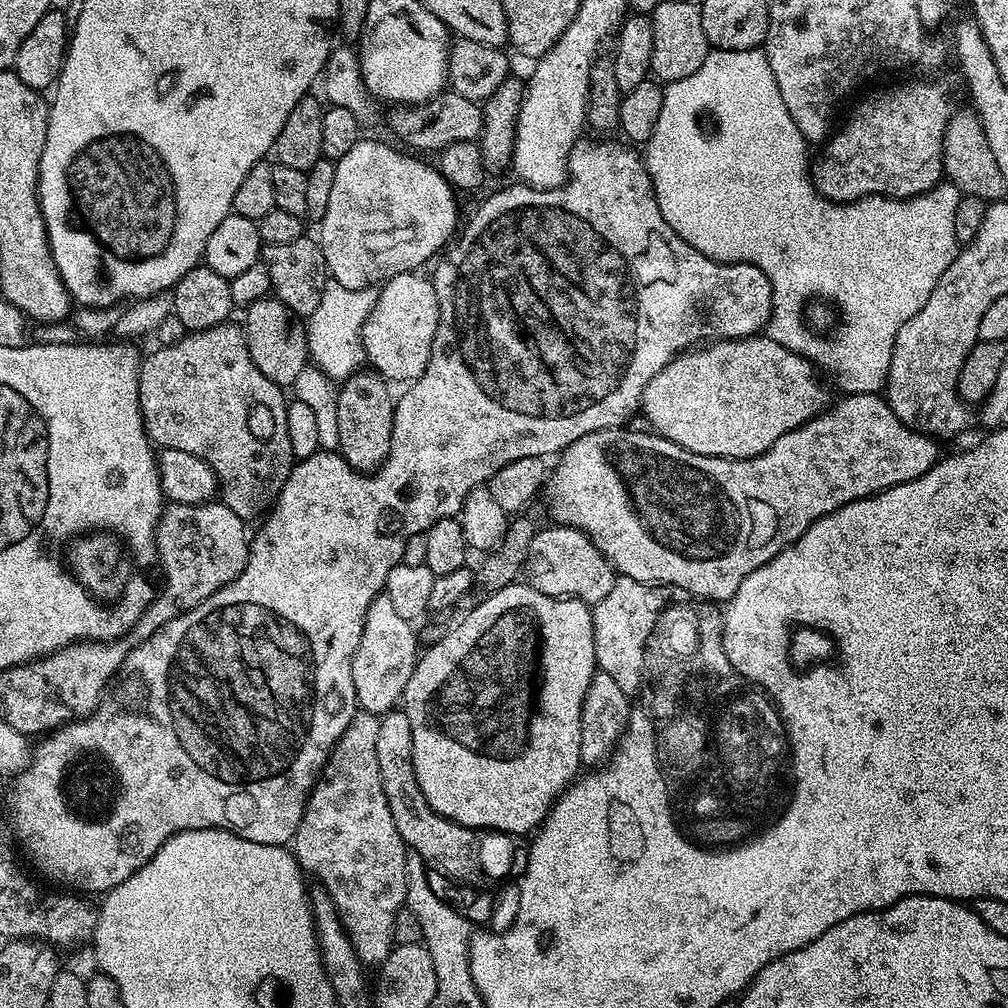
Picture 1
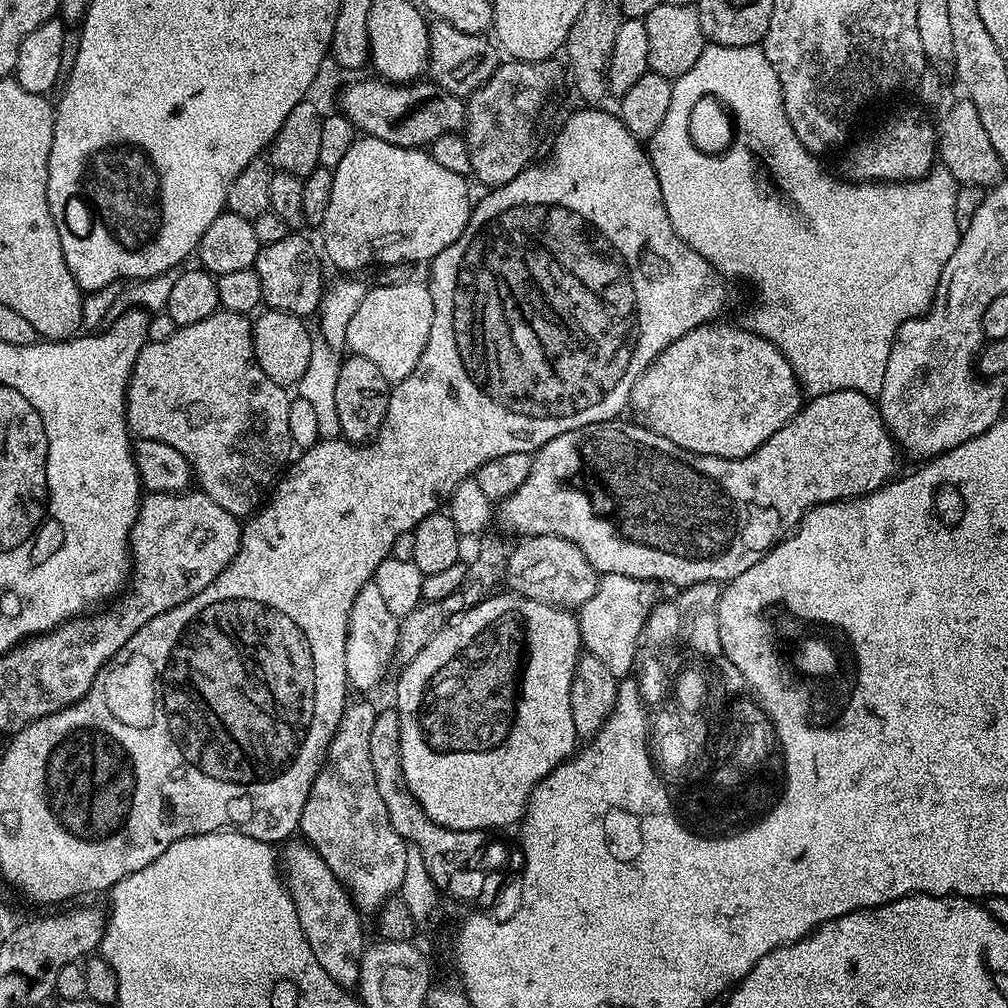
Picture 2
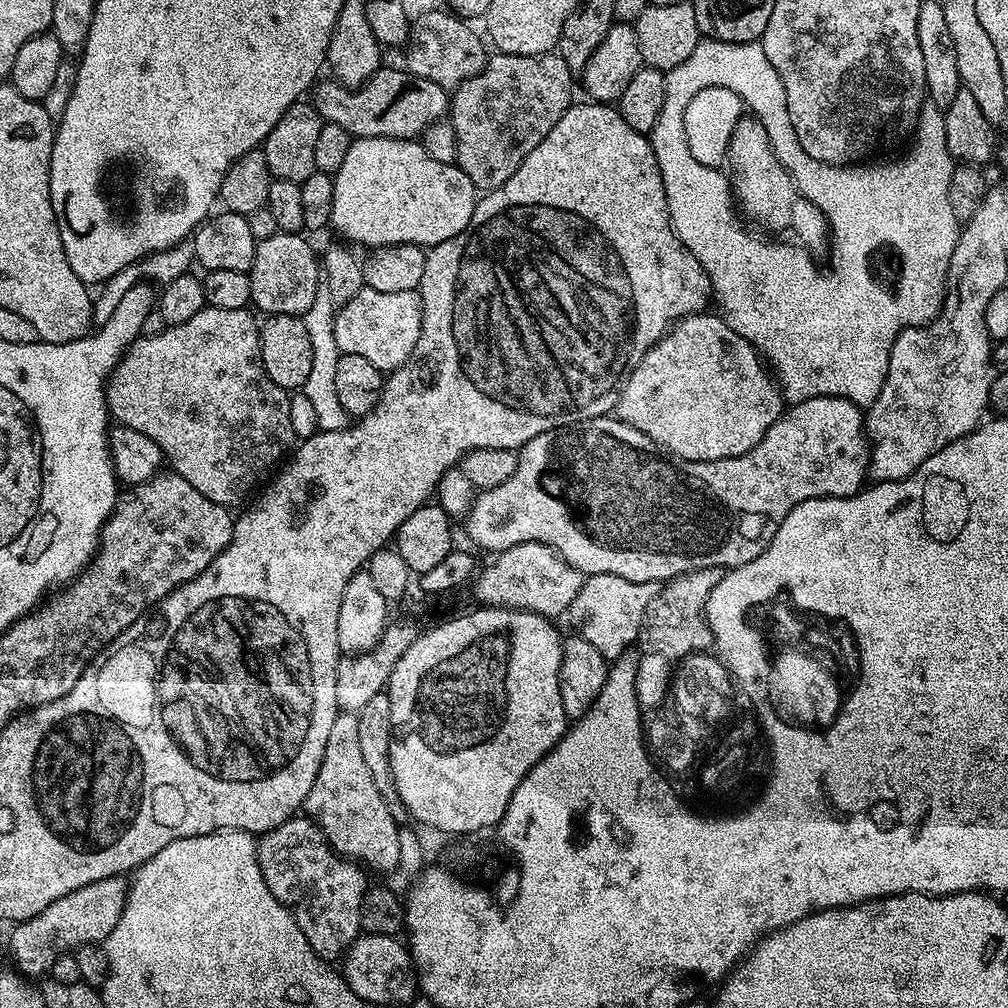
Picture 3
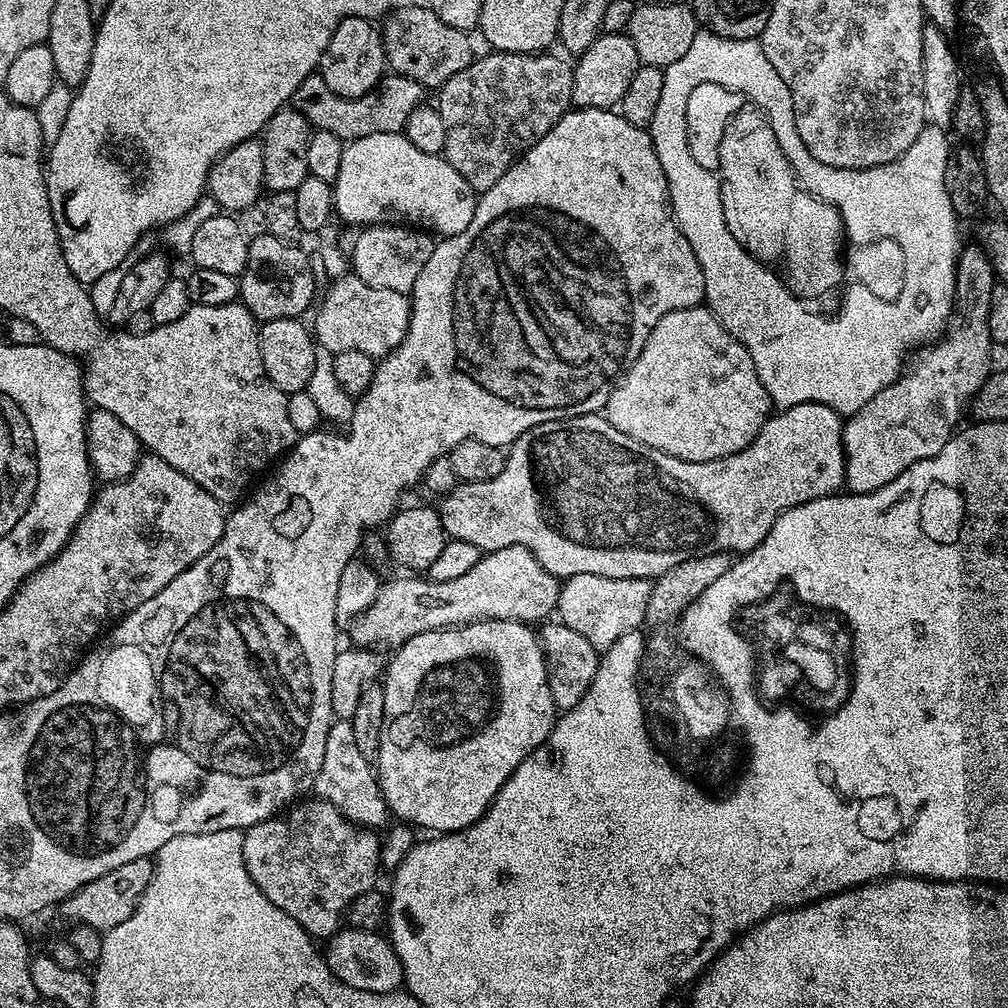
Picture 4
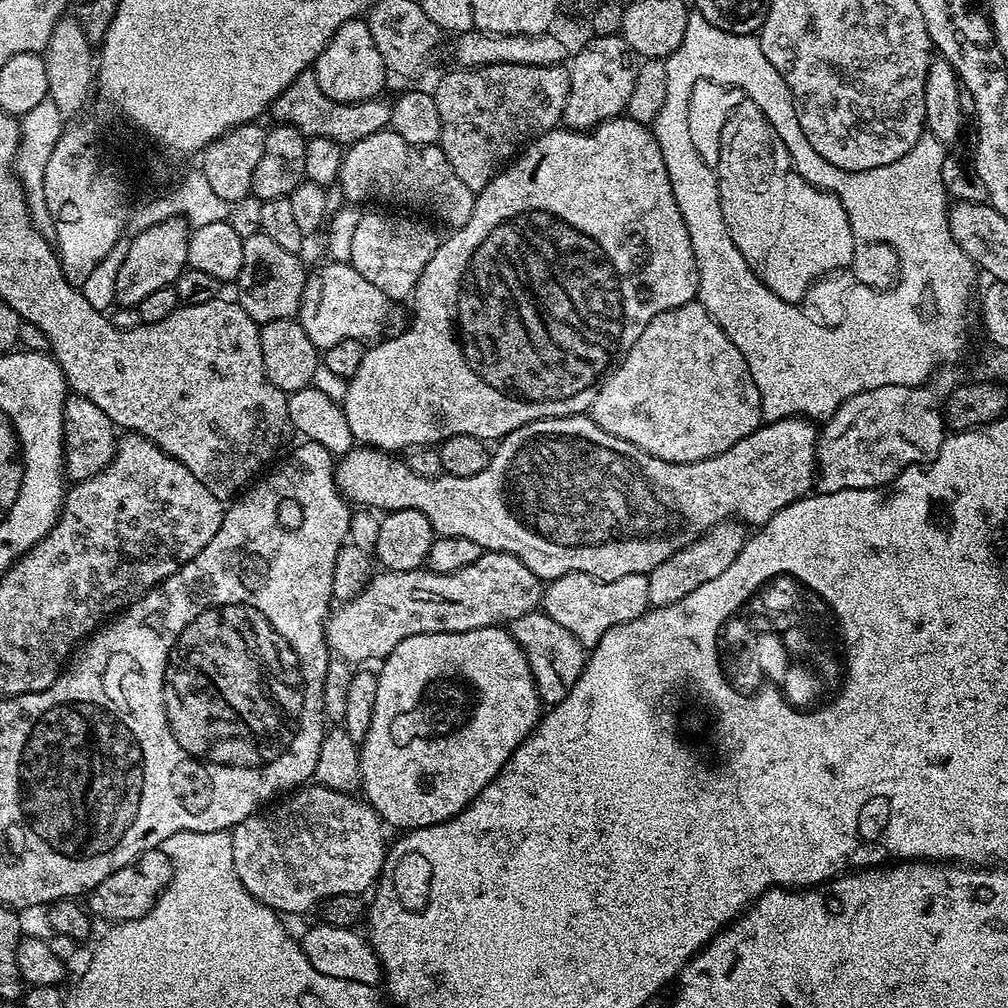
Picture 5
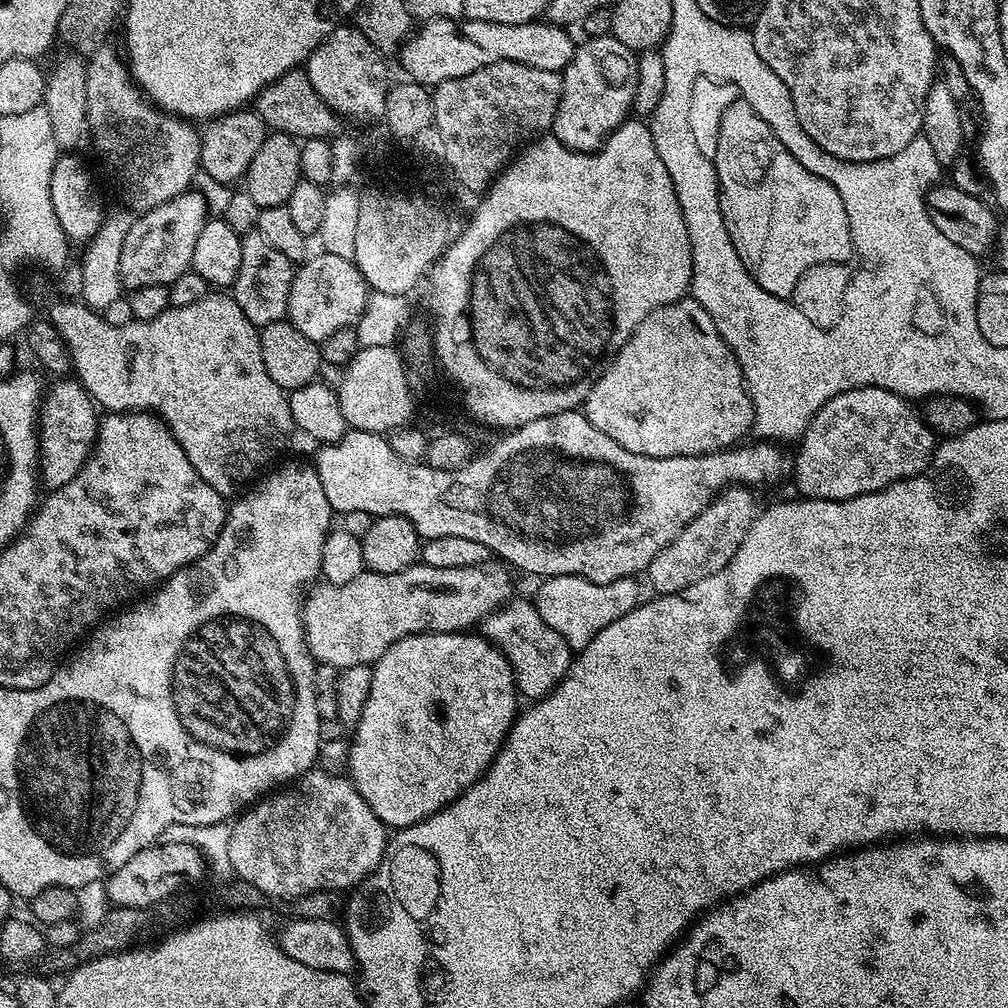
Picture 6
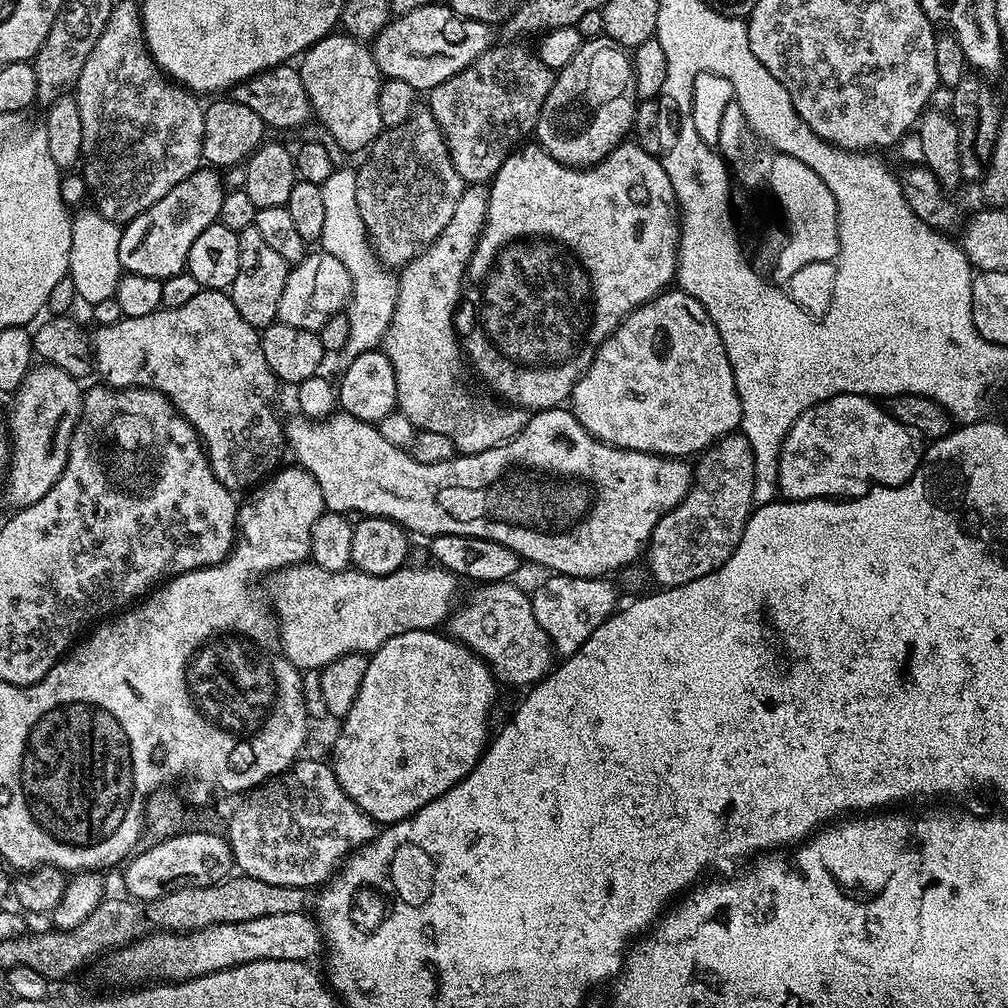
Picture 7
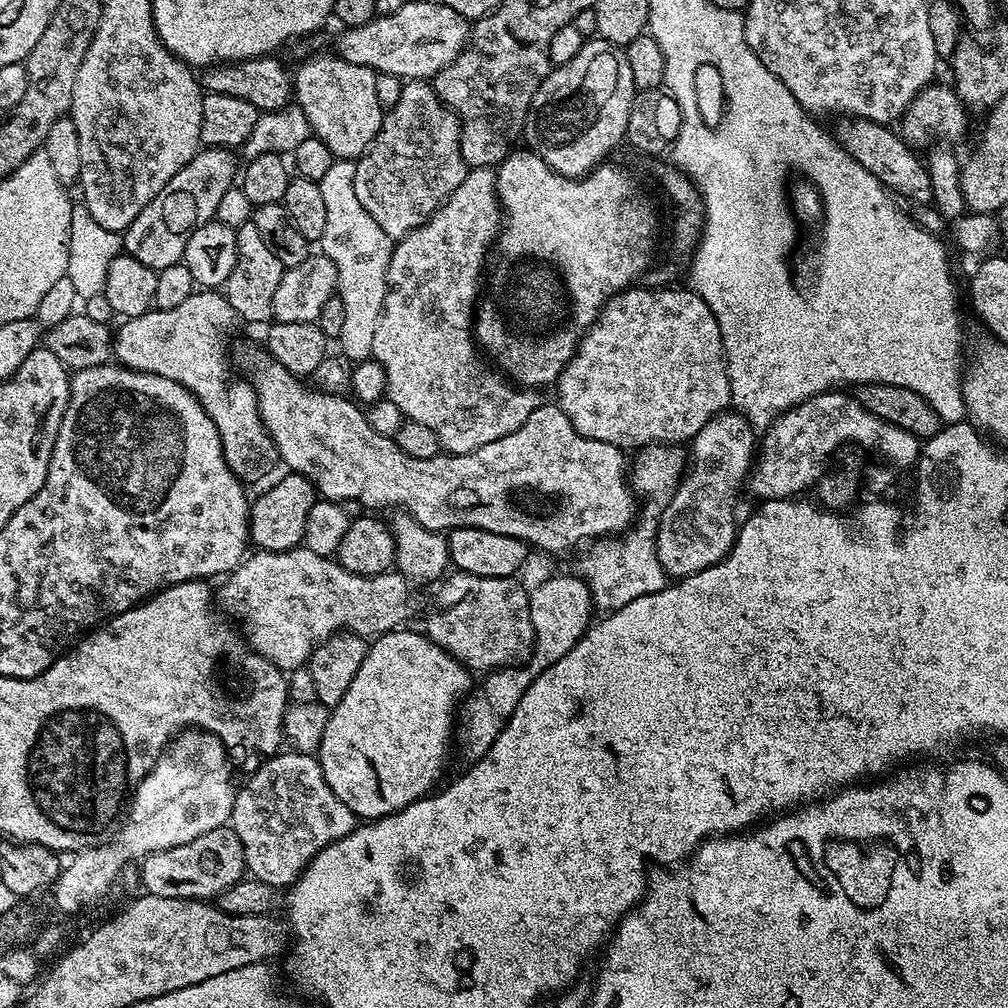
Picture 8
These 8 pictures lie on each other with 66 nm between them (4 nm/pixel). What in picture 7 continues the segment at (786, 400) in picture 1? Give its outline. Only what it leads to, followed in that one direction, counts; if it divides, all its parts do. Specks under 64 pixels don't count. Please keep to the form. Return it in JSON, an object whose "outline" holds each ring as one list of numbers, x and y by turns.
{"outline":[[665,290,655,300,647,300,641,308,635,308,623,324,616,327,616,332,596,351,594,362,584,372,584,377,574,386,570,397,570,410,578,418,578,422,594,438,603,444,612,444,616,448,625,448,631,452,650,452,653,456,669,458,692,458,703,453,717,441,730,436,740,427,742,418,742,402,738,398,738,390,734,382,734,370,730,366,730,358,726,358,726,346,722,346,722,338,702,302,698,302,690,294,679,290]]}

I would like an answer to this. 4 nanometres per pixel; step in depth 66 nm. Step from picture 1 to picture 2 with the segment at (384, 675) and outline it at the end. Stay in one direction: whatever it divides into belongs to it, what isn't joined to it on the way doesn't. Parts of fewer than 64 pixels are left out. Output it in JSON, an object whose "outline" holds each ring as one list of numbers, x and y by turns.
{"outline":[[370,582,358,592,348,616,346,640,346,672,349,685,356,691,372,689,393,661,397,637,399,636,399,617,396,617,384,601,377,586]]}

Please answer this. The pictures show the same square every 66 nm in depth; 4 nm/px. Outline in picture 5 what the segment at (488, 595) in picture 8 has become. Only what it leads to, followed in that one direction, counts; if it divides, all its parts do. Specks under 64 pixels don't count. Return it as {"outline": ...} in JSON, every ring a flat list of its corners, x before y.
{"outline":[[542,610,522,614,522,618,512,621,510,631,532,667,532,677,540,692,541,701,548,706,562,702,562,698,570,694,574,682,578,682,584,669,586,650,578,642,578,638,574,638,570,630,558,626,558,622,554,622,554,618,550,618]]}

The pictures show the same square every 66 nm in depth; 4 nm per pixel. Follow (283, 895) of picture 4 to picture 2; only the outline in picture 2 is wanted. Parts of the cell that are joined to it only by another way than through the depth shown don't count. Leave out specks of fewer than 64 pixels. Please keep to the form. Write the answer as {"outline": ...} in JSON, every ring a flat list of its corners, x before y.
{"outline":[[295,840,289,841,284,847,284,852,281,851,280,854,280,862,282,865,282,874,285,881,285,887,288,889,288,892,291,894,292,901,295,904,295,912,298,914,299,925,303,928,303,933,306,936,306,940,310,945,311,953,314,954,314,958,317,959,319,966,328,974,332,981,335,984,339,985,340,988,345,990,352,990,358,986,358,974,360,973,360,964,361,964,361,956,364,953,366,947,366,939,364,940,364,932,362,930,362,919,361,913,353,903,351,896,348,893,344,884,341,883,340,879,333,874,333,871,330,870,329,866,326,865,326,862,322,861,321,856,318,854,316,850,314,850,310,845,307,844,307,841,297,840,298,842,294,842]]}

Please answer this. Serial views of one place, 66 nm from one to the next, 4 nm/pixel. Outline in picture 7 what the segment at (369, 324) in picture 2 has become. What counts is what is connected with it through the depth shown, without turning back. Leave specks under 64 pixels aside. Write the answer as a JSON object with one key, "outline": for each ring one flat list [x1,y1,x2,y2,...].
{"outline":[[321,250,309,251,304,261,295,265,286,278,282,299,278,302,279,323,298,326,302,330,319,333,320,328,331,316,345,311,351,298,351,276,342,262]]}

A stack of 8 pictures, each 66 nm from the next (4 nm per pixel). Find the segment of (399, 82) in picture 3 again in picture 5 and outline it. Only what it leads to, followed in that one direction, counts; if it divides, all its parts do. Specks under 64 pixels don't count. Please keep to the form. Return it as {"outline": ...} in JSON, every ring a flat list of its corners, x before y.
{"outline":[[309,70,298,74,298,78,294,78,294,82,286,86,278,98,274,98,270,116,273,116,276,124,294,126,305,138,330,138,347,146,362,138,370,138,370,134,375,132,385,131,392,122,392,105,387,99,384,101,384,98,363,100,357,104,334,102,334,98,326,98,326,94,322,94,322,86,318,86,315,71]]}

